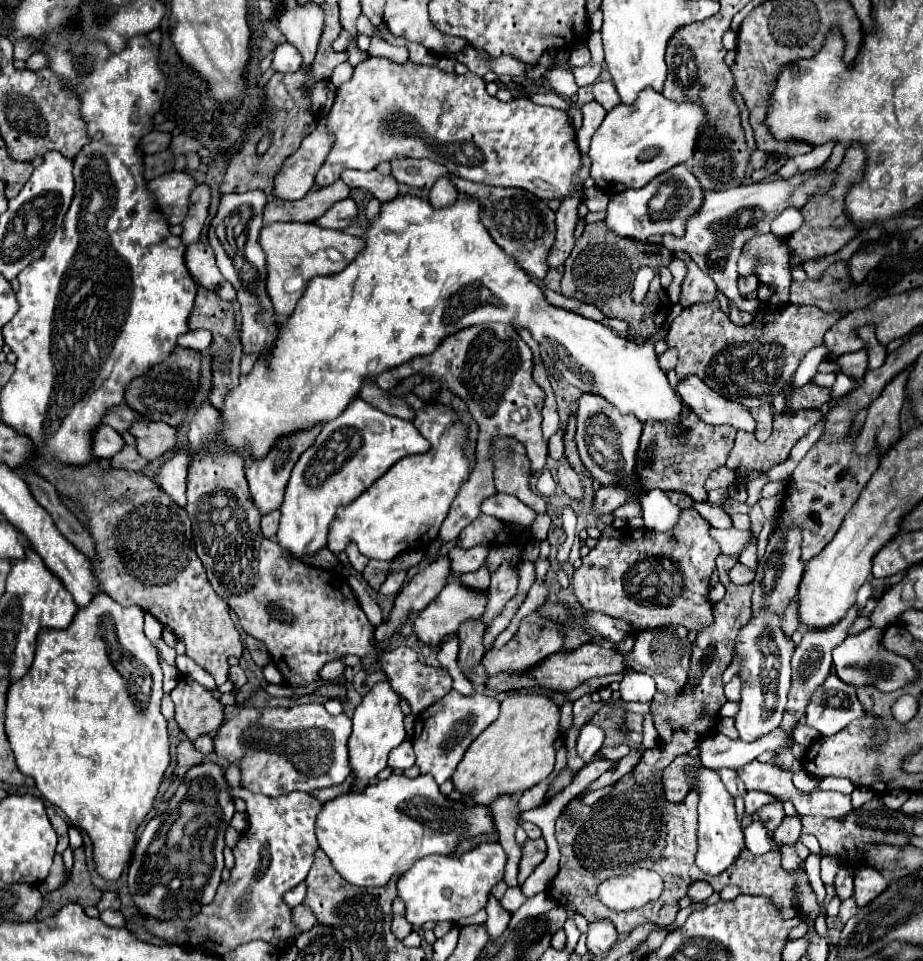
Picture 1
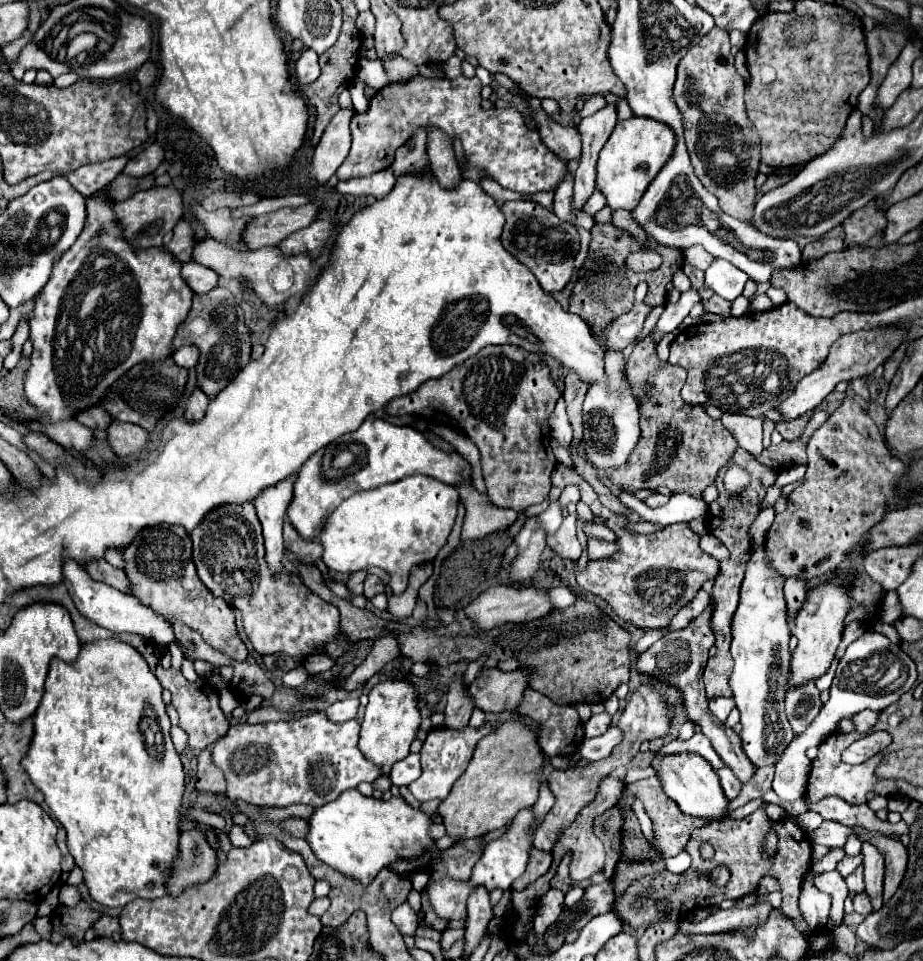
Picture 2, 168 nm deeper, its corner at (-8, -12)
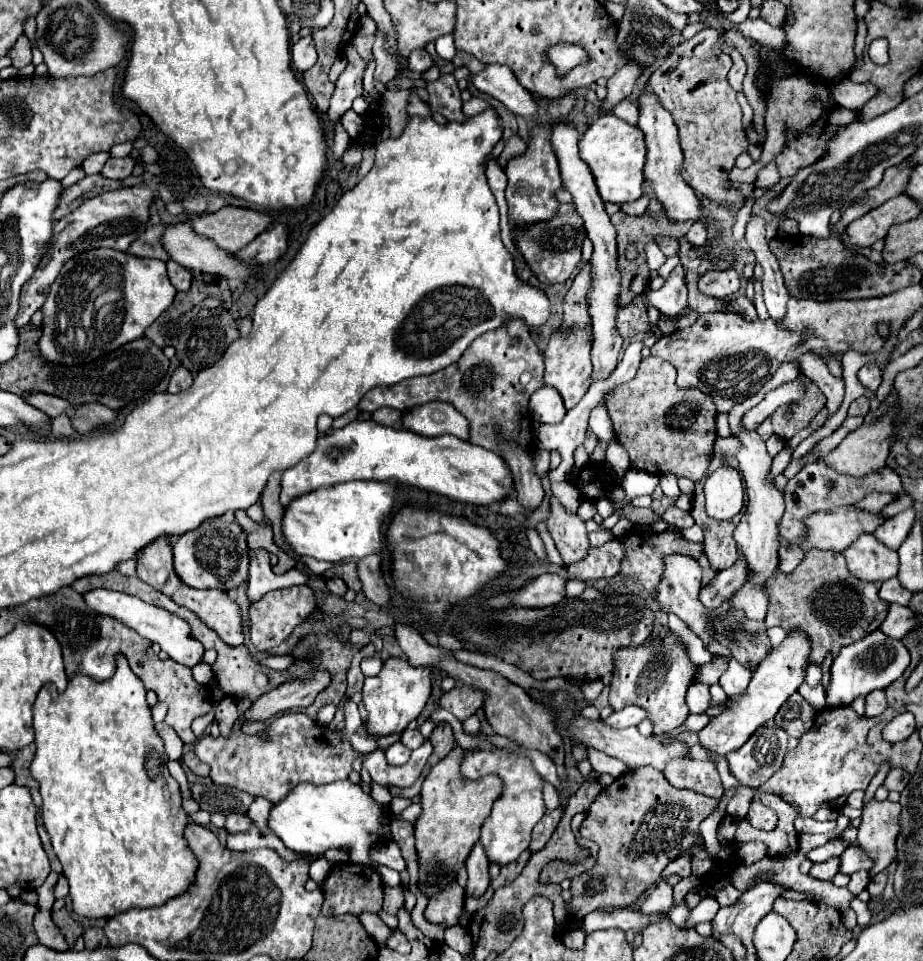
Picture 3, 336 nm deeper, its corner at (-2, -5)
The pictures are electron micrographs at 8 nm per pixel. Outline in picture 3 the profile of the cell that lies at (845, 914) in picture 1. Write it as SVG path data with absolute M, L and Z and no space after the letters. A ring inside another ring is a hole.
M856 871L856 873L852 873L850 875L850 883L848 883L848 889L850 889L850 893L854 895L854 897L858 897L864 889L866 889L866 885L868 885L868 871Z

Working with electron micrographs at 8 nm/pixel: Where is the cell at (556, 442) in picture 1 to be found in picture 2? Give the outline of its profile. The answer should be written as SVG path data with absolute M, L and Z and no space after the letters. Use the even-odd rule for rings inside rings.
M558 398L556 406L550 414L550 430L552 430L552 438L556 438L564 448L568 448L568 444L572 440L572 426L568 422L566 406L564 406L562 398Z

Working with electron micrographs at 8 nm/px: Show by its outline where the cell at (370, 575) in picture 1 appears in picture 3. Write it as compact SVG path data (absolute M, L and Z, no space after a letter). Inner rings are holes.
M346 561L342 565L336 565L332 567L330 571L324 573L324 579L330 579L330 577L340 577L346 581L346 585L354 591L360 591L362 585L358 583L358 571L356 571L356 561Z

